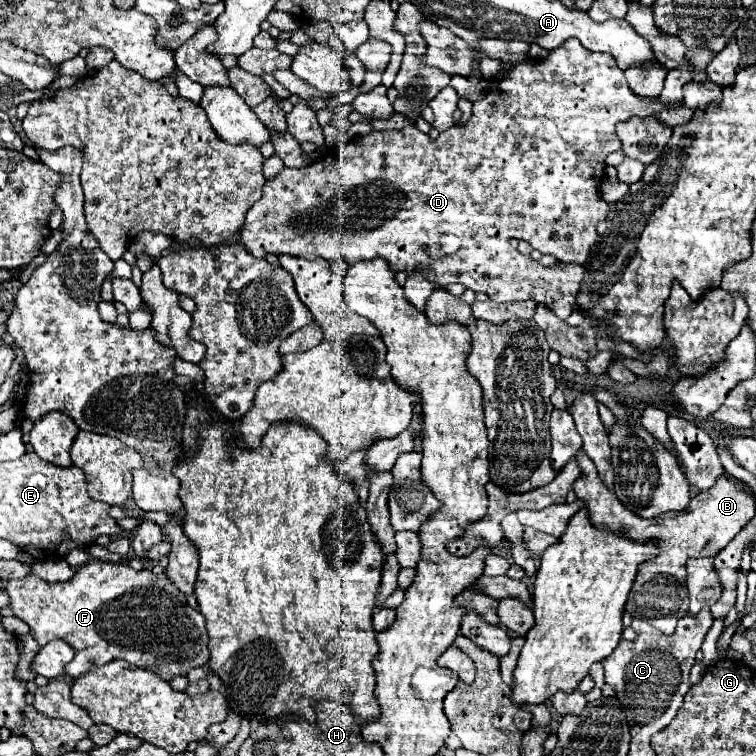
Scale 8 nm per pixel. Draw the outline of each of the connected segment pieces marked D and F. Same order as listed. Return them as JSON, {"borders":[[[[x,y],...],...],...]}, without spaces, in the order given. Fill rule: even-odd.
{"borders":[[[[570,38],[567,40],[567,44],[559,46],[557,50],[551,50],[549,56],[543,58],[541,62],[515,64],[507,78],[499,80],[497,86],[491,88],[483,100],[473,104],[473,114],[465,126],[453,126],[447,132],[441,132],[437,140],[431,140],[427,134],[415,126],[407,126],[401,130],[369,132],[365,136],[353,138],[337,154],[327,154],[323,160],[319,160],[307,168],[301,168],[301,170],[299,168],[297,170],[285,168],[275,180],[265,182],[261,200],[257,200],[247,210],[247,218],[245,218],[239,240],[245,246],[245,250],[249,254],[253,254],[255,258],[265,258],[267,254],[275,254],[275,256],[287,254],[287,256],[299,256],[299,258],[315,260],[321,256],[327,262],[341,260],[349,266],[355,262],[361,262],[361,260],[383,258],[383,260],[387,260],[387,264],[393,272],[403,270],[403,272],[411,274],[413,270],[421,270],[421,274],[429,282],[439,284],[439,286],[447,286],[447,284],[457,282],[457,284],[463,284],[465,288],[473,290],[473,292],[485,292],[495,302],[533,300],[535,304],[549,306],[555,312],[555,316],[567,318],[575,308],[575,298],[543,298],[543,282],[531,282],[531,278],[519,278],[517,276],[519,266],[515,266],[515,248],[511,246],[509,240],[513,240],[513,238],[515,240],[527,240],[541,254],[553,254],[561,262],[585,264],[585,260],[589,258],[589,254],[591,254],[591,250],[599,238],[595,228],[601,220],[605,220],[605,216],[609,212],[609,204],[601,200],[597,188],[599,188],[601,176],[605,172],[605,158],[611,152],[621,150],[619,138],[615,134],[615,126],[619,122],[633,118],[633,116],[647,116],[649,112],[659,114],[661,110],[663,110],[663,106],[659,104],[659,100],[655,100],[655,104],[643,104],[643,100],[639,100],[639,96],[631,96],[631,90],[627,88],[625,72],[615,64],[613,56],[589,52],[583,48],[578,39]]],[[[91,560],[81,566],[69,582],[49,584],[37,576],[25,576],[21,580],[7,580],[5,592],[11,596],[9,606],[13,608],[15,616],[29,624],[39,646],[61,638],[75,650],[73,660],[65,666],[65,674],[71,678],[79,678],[111,660],[127,660],[129,664],[147,668],[159,678],[171,682],[175,676],[187,676],[191,668],[199,668],[209,662],[209,636],[205,630],[205,618],[199,610],[193,610],[187,604],[185,594],[179,592],[165,574],[157,576],[151,570],[135,572],[123,562],[111,564],[103,560]]]]}

